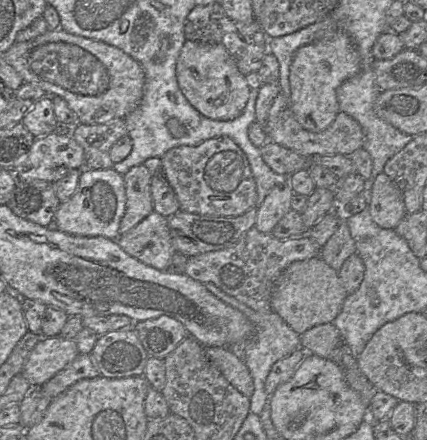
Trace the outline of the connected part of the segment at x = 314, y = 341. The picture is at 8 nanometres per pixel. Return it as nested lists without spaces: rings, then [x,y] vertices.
[[[332,323],[312,327],[300,336],[301,348],[307,353],[331,360],[331,353],[343,344],[340,331]]]

